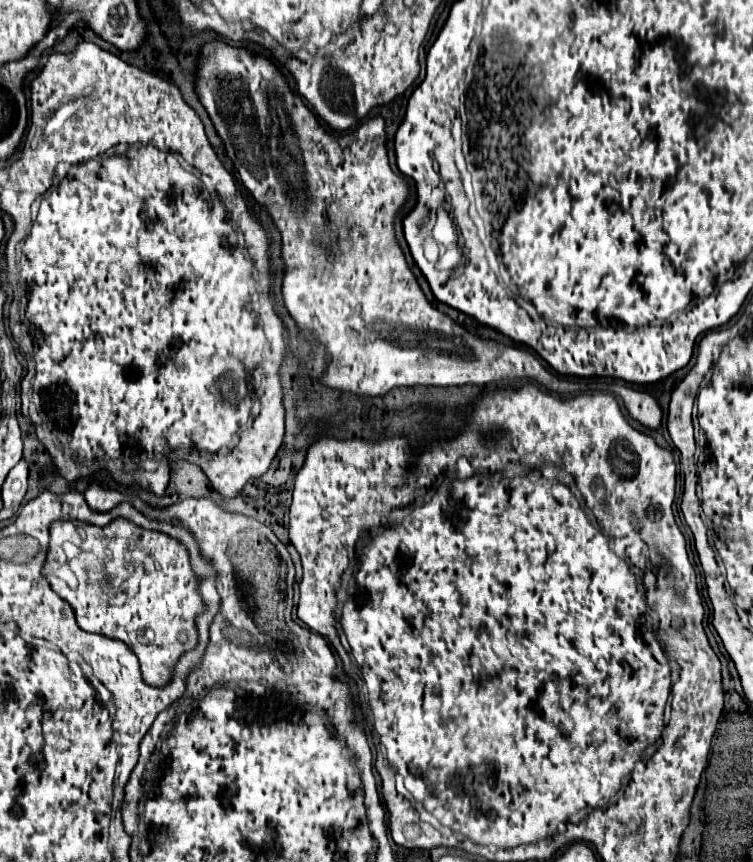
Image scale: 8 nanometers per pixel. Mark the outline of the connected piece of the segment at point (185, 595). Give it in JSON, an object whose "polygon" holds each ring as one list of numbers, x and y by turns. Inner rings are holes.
{"polygon":[[117,518,113,520,111,524,107,524,105,528,99,528,99,526,93,526,93,524,87,524,87,522,81,522,81,520,57,520,57,522,51,522,49,526,49,550,47,550,47,560,45,560,45,566,43,566,43,576,47,578,49,586,63,598,69,602,69,606,73,608,75,612,75,618,77,618,77,624,79,628,87,630,87,632,95,632,95,634,103,634,107,638,113,638,113,640,121,640,127,644,127,648,137,656,139,664,141,664,141,672,143,672,143,682,149,684,149,686,157,686,157,688,163,688,171,682,173,678,173,666,177,664,177,660,193,650,199,642,199,634,197,634,197,624,195,624,195,618,205,610,205,602,199,594,199,578,197,574,193,572,191,568,191,562,189,562,189,550,175,538,163,534,163,532,151,532,151,530,145,530,145,528,137,528,135,524,123,520,123,518],[135,560,141,560,143,566,145,566,145,574,139,582,139,586,135,590,129,590,125,588,125,582,129,578,129,566,135,562]]}

